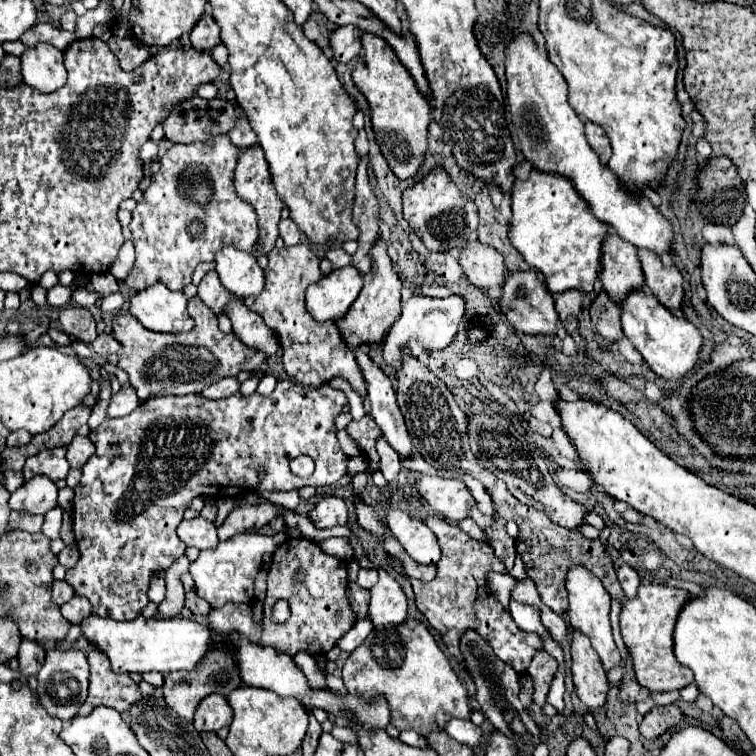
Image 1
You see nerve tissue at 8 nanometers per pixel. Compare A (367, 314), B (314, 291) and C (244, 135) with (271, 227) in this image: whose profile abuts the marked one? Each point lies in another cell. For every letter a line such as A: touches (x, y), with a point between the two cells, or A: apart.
A: apart
B: apart
C: touches (247, 147)

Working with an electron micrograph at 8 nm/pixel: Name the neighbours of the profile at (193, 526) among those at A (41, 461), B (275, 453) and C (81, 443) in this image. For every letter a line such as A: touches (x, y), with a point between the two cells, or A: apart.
A: apart
B: touches (179, 537)
C: apart

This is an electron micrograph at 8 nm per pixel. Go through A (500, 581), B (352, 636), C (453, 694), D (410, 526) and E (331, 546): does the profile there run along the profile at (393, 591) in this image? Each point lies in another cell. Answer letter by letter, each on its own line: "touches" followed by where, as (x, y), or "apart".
A: apart
B: touches (371, 621)
C: touches (392, 623)
D: apart
E: apart

